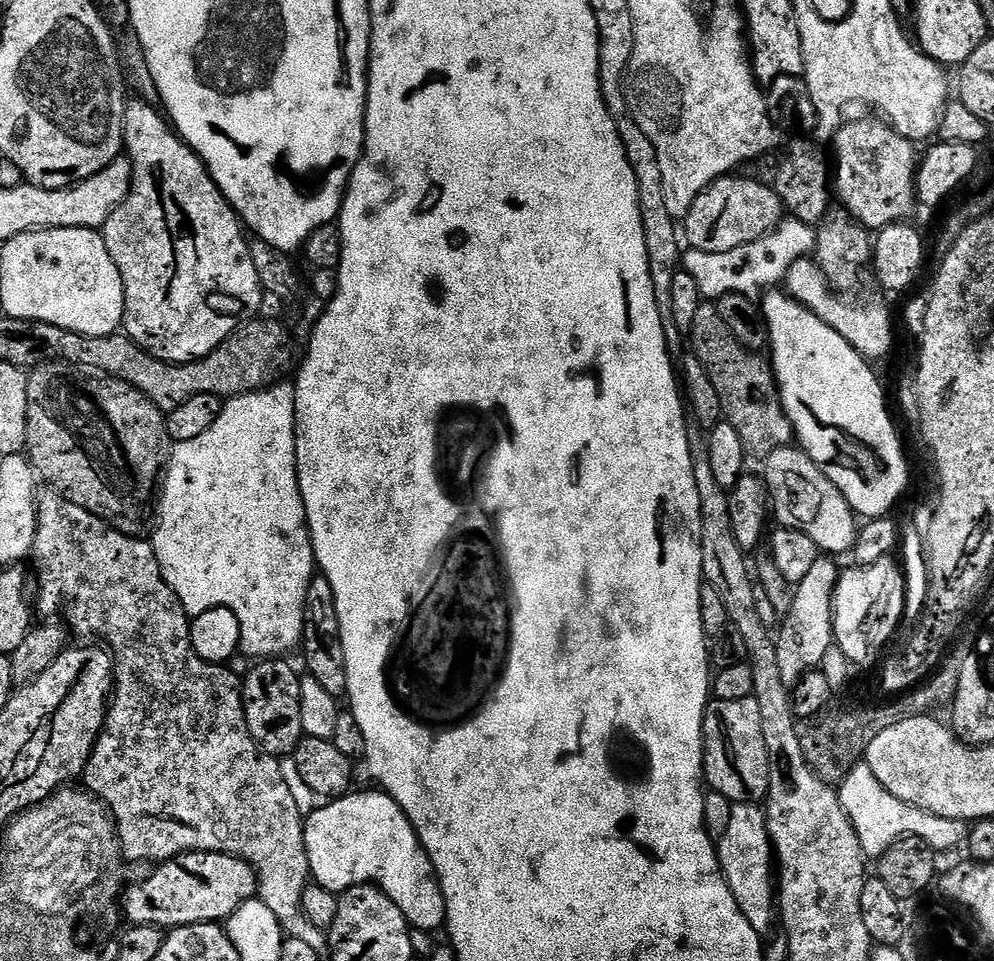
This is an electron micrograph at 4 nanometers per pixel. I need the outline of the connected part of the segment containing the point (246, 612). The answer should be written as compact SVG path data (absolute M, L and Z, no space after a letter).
M281 382L258 392L246 392L242 396L231 397L210 430L204 431L191 442L182 442L171 449L166 475L162 480L162 491L158 496L158 519L155 521L150 543L156 552L160 569L164 572L165 582L172 587L174 594L178 594L189 617L195 618L198 614L206 614L206 610L215 608L234 610L234 614L238 614L240 652L243 655L256 656L252 658L280 658L288 654L284 652L291 648L301 647L304 638L304 599L312 577L317 575L318 565L312 549L312 536L308 532L306 506L300 493L296 469L296 389L291 383Z

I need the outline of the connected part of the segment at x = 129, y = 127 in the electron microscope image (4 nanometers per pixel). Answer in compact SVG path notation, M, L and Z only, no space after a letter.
M133 99L124 106L124 146L132 164L132 185L127 198L110 214L102 235L118 274L122 274L122 328L128 339L167 364L189 364L213 352L240 325L253 319L265 291L254 268L249 239L244 238L242 221L220 193L208 168L180 139L155 103Z

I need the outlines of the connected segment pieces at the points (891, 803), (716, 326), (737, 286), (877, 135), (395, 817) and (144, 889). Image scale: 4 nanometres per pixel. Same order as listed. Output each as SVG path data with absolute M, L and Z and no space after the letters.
M866 762L852 767L848 777L838 785L838 791L842 806L858 834L858 842L869 861L879 861L881 854L889 846L907 836L916 836L930 845L933 852L937 854L948 852L951 848L958 847L959 844L961 847L968 839L969 821L942 818L918 806L910 806L902 802L902 798L894 798L894 794L890 794L890 790L886 790L882 782L874 778L874 770L870 770Z
M700 303L690 335L691 351L700 359L702 366L706 366L706 374L710 374L710 382L714 382L714 390L718 390L718 398L722 402L723 419L737 430L746 456L753 461L756 459L757 462L763 462L770 454L774 454L774 450L789 447L794 440L792 423L780 401L780 388L776 385L776 374L772 371L771 363L765 357L763 360L760 352L751 352L746 346L742 346L742 342L738 342L738 338L734 338L730 326L722 322L715 303Z
M787 217L775 231L755 242L748 242L737 249L723 251L721 254L710 254L688 248L681 255L683 271L693 275L694 282L703 299L717 300L726 294L738 293L743 297L759 301L764 292L777 287L798 260L805 259L816 249L816 231L806 223Z
M875 118L876 120L852 120L841 123L840 129L836 132L834 137L834 145L836 144L836 164L834 160L834 196L837 201L854 217L855 220L860 221L860 225L869 230L879 230L890 226L891 224L899 224L909 219L915 208L918 208L918 197L916 194L916 173L918 171L918 152L914 149L913 141L906 139L902 134L898 134L893 130L891 124L885 122L883 119Z
M383 790L356 791L325 803L325 808L317 807L305 819L311 879L337 894L359 884L374 884L402 910L412 928L431 933L443 929L448 919L444 895L408 816Z
M185 852L173 860L165 860L157 872L152 872L141 884L127 889L122 896L124 916L129 925L152 924L161 930L184 928L187 924L214 924L227 921L243 903L246 903L258 892L256 872L246 860L237 856L227 856L221 852Z

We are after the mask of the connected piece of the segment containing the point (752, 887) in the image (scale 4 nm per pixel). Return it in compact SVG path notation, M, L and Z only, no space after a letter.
M759 803L733 804L730 826L718 841L720 869L738 902L738 910L746 914L746 922L754 930L767 934L778 920L778 888L774 883L774 853L768 833L768 814Z

